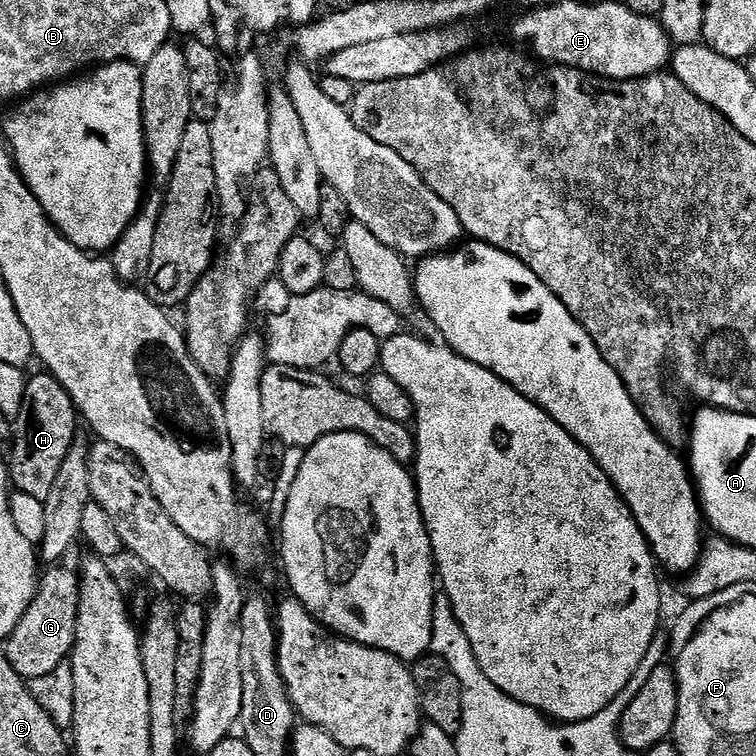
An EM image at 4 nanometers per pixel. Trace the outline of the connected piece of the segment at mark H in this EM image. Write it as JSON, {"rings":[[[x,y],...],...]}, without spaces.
{"rings":[[[49,373],[26,383],[22,411],[18,417],[16,435],[12,442],[15,452],[9,457],[9,479],[19,492],[43,502],[53,497],[60,480],[59,472],[75,437],[78,435],[78,413],[68,391]]]}

